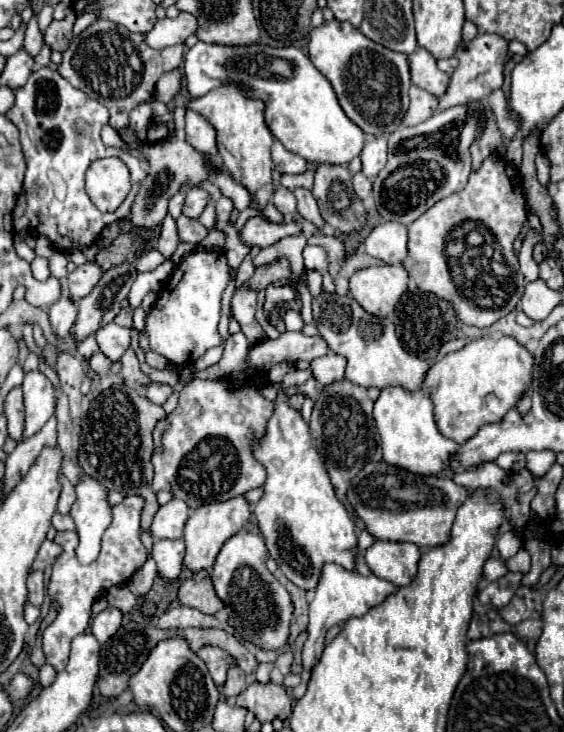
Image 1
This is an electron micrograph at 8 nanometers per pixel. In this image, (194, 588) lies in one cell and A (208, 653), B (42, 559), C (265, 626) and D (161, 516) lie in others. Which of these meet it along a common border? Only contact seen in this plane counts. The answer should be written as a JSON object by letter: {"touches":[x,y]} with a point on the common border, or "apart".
{"A":"apart","B":"apart","C":{"touches":[215,590]},"D":"apart"}

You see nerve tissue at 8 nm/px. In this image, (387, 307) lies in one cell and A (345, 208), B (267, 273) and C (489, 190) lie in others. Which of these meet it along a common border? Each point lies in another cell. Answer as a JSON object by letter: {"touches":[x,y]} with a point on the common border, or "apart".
{"A":"apart","B":"apart","C":{"touches":[407,273]}}

